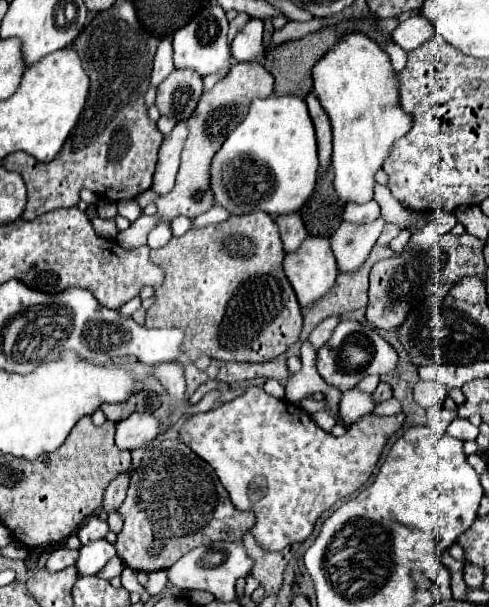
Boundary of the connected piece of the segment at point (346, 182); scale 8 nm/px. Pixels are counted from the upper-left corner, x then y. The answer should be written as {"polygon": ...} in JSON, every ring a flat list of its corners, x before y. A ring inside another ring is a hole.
{"polygon":[[352,33,340,39,338,45,314,65,312,75,314,75,314,93,332,123,332,143,334,143,332,169,334,169,334,189,338,193,338,199,344,205,368,203,370,199,374,199,376,173,382,169,386,155,390,155,390,147,396,143,396,139,404,137,412,127,410,115,402,111,398,101,398,83,394,79,394,69,390,65,390,59,372,39,360,33]]}

